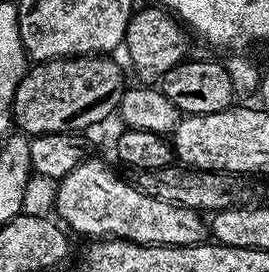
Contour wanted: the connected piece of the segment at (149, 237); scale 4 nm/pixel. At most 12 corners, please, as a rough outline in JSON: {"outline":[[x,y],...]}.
{"outline":[[85,158],[55,215],[88,238],[205,243],[201,213]]}

